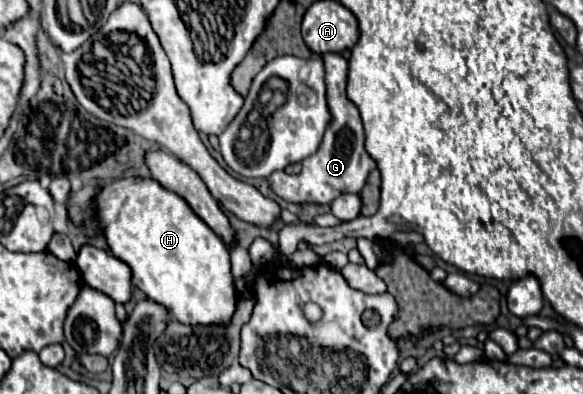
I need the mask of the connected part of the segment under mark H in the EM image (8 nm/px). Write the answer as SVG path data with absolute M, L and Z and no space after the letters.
M130 177L130 179L120 179L120 181L112 181L108 183L106 191L102 191L102 195L98 197L98 213L102 215L102 235L108 241L110 253L114 257L118 257L120 261L124 261L130 269L132 269L132 281L134 285L146 293L146 297L158 305L162 305L176 321L184 323L184 325L228 325L232 321L232 315L236 313L238 307L238 293L236 293L236 285L234 285L234 275L232 275L232 265L230 265L230 253L226 249L226 245L222 243L222 239L218 239L218 235L190 209L190 205L174 195L172 191L166 191L158 181L154 179L138 179L138 177Z

